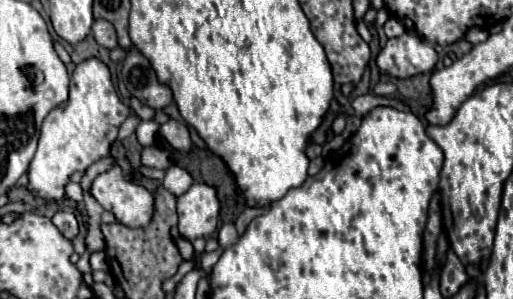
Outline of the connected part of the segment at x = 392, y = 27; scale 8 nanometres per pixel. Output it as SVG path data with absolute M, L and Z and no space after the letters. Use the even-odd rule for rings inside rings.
M388 18L388 22L384 24L384 32L386 32L388 38L394 38L394 36L402 36L406 30L396 18Z

